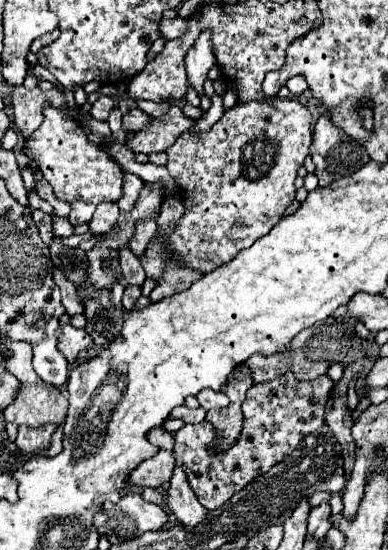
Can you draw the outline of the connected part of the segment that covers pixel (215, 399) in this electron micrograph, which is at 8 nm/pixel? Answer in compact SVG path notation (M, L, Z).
M202 389L198 395L196 395L198 403L202 409L214 409L214 407L224 407L228 405L228 397L224 393L218 393L218 391L212 391L212 389Z

